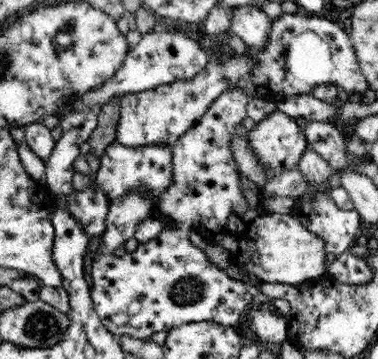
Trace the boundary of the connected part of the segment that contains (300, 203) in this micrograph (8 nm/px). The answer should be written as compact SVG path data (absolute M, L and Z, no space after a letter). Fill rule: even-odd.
M329 193L292 199L296 201L289 216L322 236L327 252L341 255L357 241L362 219L356 211L339 210Z

